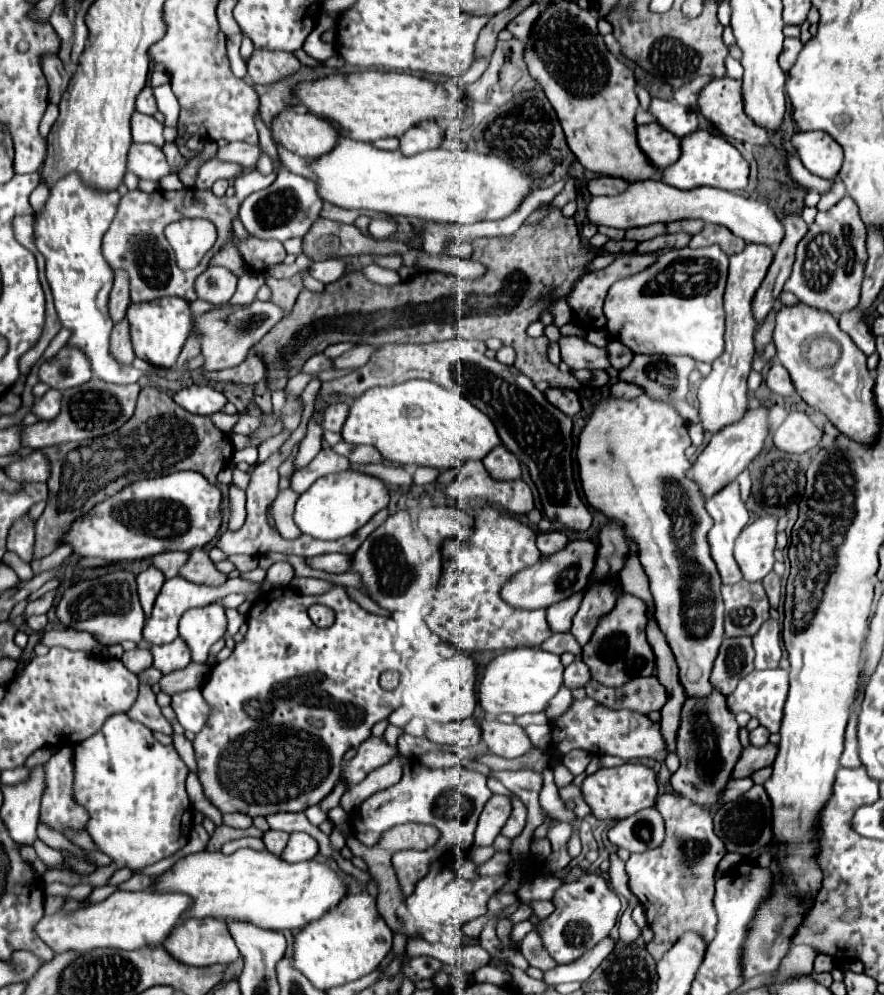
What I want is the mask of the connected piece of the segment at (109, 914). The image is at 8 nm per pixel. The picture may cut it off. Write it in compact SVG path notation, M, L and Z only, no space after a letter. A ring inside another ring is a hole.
M115 891L111 897L87 905L75 913L53 913L45 915L37 925L37 935L55 951L91 951L97 947L115 949L141 949L145 945L161 945L173 927L181 921L181 915L191 905L191 899L183 893L153 893L153 891Z

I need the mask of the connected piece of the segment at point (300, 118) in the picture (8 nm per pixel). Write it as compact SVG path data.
M291 107L271 121L271 133L275 143L307 159L329 153L339 137L329 121L311 113L295 113Z

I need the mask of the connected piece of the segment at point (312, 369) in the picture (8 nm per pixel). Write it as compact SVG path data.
M319 353L319 355L315 355L315 357L311 357L311 359L307 359L307 361L305 361L305 365L303 365L301 373L307 373L307 375L315 377L317 373L327 371L327 369L333 369L333 361L331 361L331 359L327 359L323 353Z

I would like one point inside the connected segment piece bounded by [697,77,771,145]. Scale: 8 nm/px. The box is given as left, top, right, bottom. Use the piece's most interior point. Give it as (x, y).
(720, 101)

